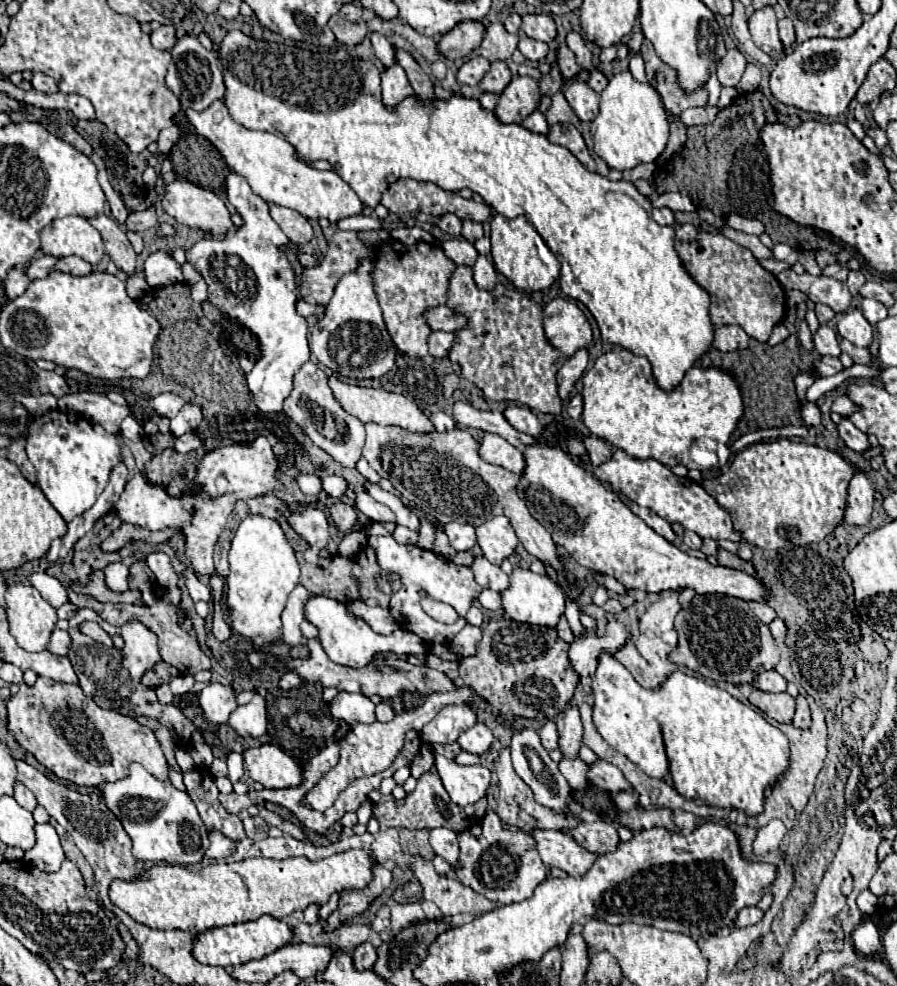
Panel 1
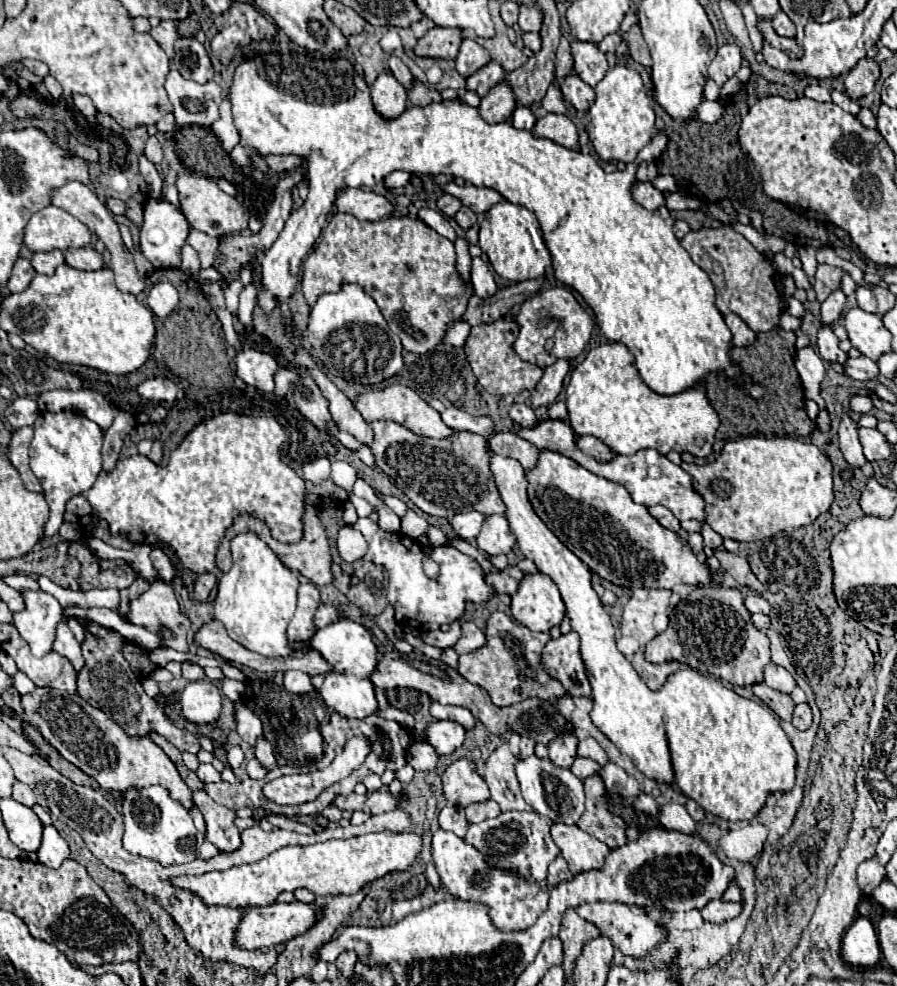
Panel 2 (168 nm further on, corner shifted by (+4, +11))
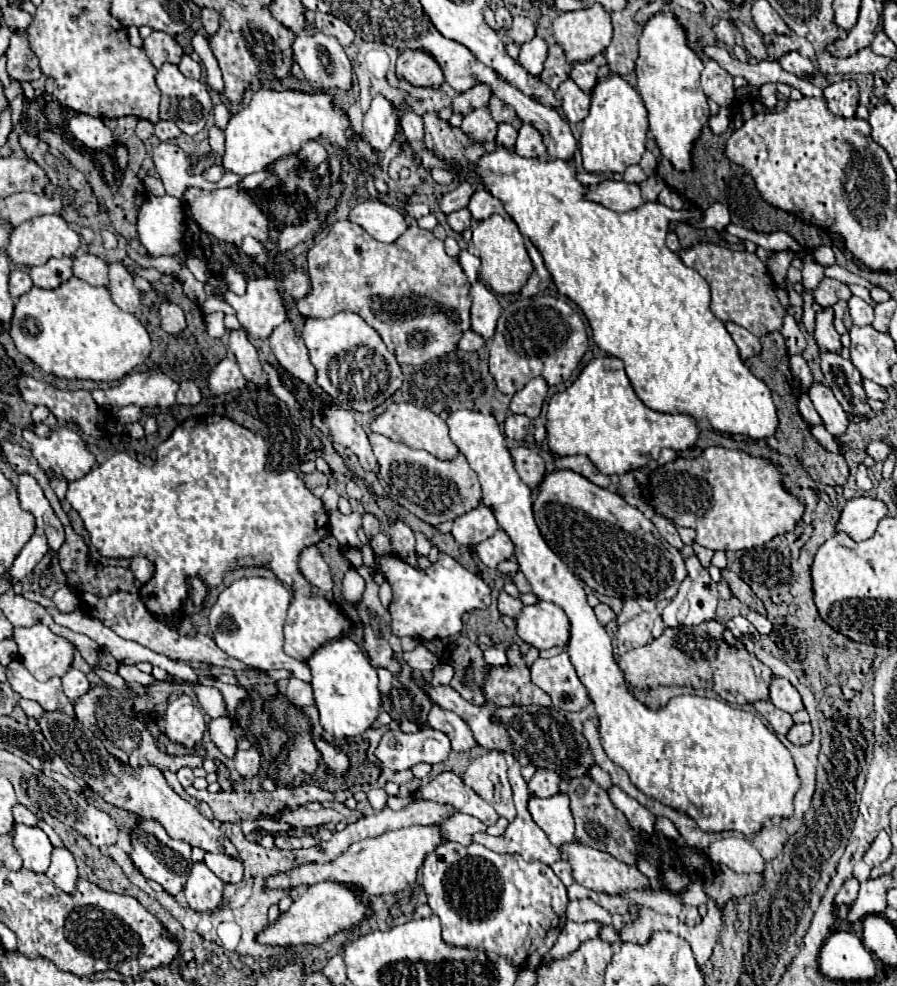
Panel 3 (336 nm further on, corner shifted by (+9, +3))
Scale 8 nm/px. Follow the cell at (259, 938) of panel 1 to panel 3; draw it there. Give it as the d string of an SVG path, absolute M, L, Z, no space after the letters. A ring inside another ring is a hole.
M320 882L314 886L308 886L296 900L292 902L290 910L280 914L280 918L272 924L268 924L264 930L258 932L256 942L258 944L270 944L270 946L300 946L300 944L322 944L332 934L352 928L366 916L370 908L362 902L362 894L358 890L352 890L344 884L336 882Z

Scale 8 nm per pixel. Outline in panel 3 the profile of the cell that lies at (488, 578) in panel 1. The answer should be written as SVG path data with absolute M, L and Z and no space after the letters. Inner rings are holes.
M504 590L500 592L500 596L498 596L498 610L500 610L502 614L506 614L506 616L510 616L510 618L516 618L516 616L520 614L522 606L524 606L524 604L522 604L518 598L512 598L512 596L506 594Z

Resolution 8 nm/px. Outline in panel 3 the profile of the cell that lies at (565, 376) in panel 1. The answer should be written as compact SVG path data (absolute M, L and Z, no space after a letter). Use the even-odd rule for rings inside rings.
M542 376L532 378L522 390L518 390L510 402L510 410L514 414L524 414L528 418L538 418L542 404L548 394L548 384Z

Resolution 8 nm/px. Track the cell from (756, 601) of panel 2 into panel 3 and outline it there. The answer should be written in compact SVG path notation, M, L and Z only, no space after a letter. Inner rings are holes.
M750 612L746 618L756 626L756 630L758 630L760 634L770 634L770 632L772 632L772 624L770 624L770 620L768 620L766 616L762 616L762 614L758 614L758 612Z

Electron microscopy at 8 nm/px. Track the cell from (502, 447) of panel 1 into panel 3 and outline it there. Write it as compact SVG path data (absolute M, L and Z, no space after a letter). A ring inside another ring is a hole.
M516 446L510 450L512 454L512 460L514 460L514 468L518 472L518 476L522 478L522 482L528 486L528 488L536 488L546 472L544 468L544 460L530 448L524 448L524 446Z

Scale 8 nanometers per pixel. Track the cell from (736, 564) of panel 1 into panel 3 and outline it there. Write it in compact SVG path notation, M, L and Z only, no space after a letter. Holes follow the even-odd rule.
M722 570L722 578L728 582L732 594L734 594L740 602L748 604L752 610L756 610L756 612L760 612L760 614L766 612L764 606L762 606L762 602L760 602L760 598L752 592L752 588L750 588L738 574L734 574L732 570Z

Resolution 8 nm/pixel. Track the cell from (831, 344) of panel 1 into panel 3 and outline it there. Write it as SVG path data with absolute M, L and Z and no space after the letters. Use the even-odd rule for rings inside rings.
M822 352L820 366L826 382L830 384L830 390L834 392L842 408L854 416L870 418L872 408L866 404L866 394L862 390L862 376L854 368L854 364L850 360L844 360L836 352Z

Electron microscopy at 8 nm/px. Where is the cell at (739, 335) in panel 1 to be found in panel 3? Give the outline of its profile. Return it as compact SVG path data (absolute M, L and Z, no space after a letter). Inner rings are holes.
M726 322L726 330L730 332L730 336L736 342L738 350L740 350L740 356L744 360L754 356L754 354L760 354L760 342L758 342L758 338L754 334L750 334L748 330L744 330L742 326L738 326L734 322Z

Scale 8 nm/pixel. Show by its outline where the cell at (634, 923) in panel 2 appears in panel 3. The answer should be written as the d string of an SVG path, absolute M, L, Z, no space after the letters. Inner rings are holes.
M590 898L570 902L566 914L572 922L600 922L602 926L612 926L612 916Z

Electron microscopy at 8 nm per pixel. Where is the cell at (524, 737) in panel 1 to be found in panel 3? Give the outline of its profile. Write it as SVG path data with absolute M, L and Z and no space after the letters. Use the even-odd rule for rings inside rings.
M558 792L550 798L530 796L528 812L554 846L560 848L566 842L574 842L574 818L568 794Z

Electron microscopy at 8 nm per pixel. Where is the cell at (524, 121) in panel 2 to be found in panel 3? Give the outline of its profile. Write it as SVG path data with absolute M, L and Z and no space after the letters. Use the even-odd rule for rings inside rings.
M500 124L498 126L498 136L496 136L496 142L500 142L502 146L508 146L508 148L512 148L514 144L516 144L516 134L518 134L518 130L512 126L512 124Z

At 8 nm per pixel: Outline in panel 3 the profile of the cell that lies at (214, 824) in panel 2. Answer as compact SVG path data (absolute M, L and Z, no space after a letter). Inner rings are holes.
M206 852L204 862L222 882L240 882L240 878L242 878L240 858L234 858L234 856L228 856L228 854Z

